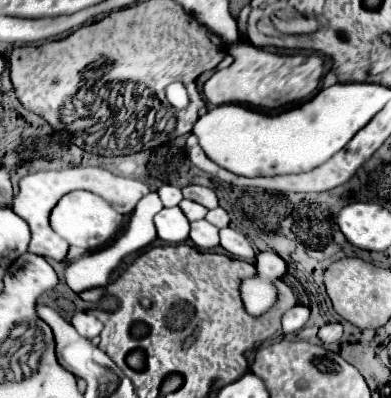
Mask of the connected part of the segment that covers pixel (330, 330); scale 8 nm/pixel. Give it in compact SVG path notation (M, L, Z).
M341 323L323 325L323 327L319 329L319 339L321 339L323 343L335 343L341 335L343 335L343 327L341 327Z

